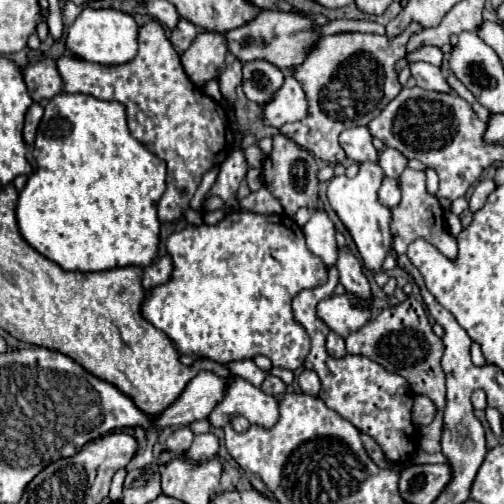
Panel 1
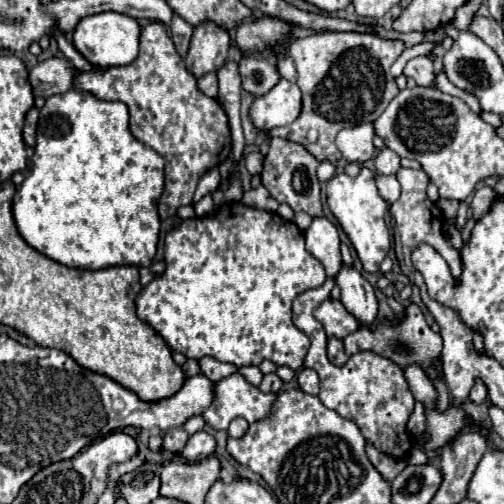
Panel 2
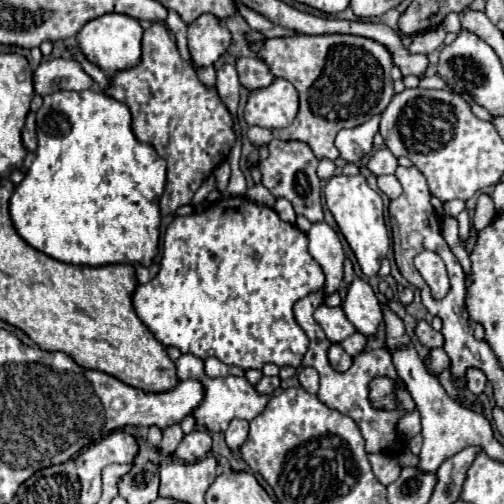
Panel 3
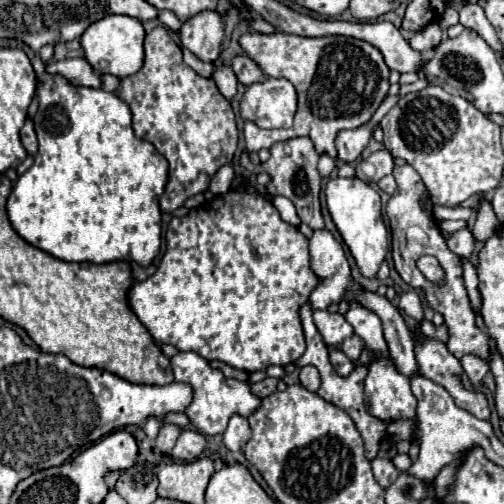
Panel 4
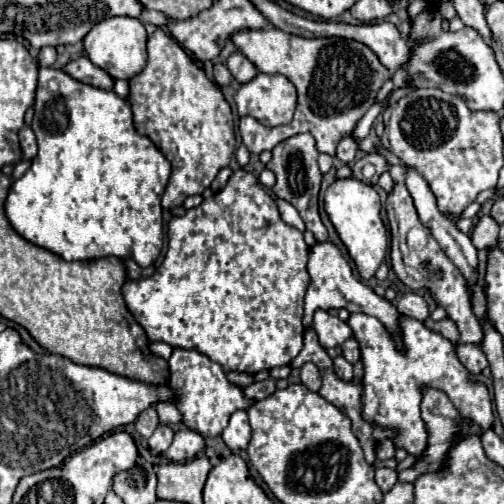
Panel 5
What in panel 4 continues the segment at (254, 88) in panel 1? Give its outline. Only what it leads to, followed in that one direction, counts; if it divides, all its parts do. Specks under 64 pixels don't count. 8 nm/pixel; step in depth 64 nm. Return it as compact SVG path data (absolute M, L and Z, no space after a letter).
M244 54L232 58L232 70L234 70L238 82L242 82L244 86L250 86L254 82L262 82L266 78L264 72L258 68L258 64Z

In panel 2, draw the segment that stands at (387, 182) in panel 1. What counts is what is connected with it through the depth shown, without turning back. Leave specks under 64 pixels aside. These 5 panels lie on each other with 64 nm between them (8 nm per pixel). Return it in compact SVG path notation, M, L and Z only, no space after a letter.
M378 174L376 176L376 186L378 186L378 192L380 196L386 200L386 202L396 202L398 196L400 196L400 184L396 180L396 176L384 176L384 174Z

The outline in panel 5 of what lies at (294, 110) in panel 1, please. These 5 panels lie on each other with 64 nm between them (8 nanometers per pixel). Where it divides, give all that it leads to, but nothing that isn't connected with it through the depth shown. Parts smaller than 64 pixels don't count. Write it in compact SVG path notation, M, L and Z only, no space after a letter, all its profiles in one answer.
M258 72L250 82L240 84L234 102L240 116L254 116L266 126L280 126L292 120L296 88L282 74Z

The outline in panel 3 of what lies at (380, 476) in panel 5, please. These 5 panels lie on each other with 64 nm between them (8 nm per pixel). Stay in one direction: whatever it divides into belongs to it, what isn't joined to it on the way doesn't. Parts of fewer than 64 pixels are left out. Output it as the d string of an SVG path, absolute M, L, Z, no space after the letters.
M378 452L378 454L370 454L368 460L370 460L370 464L372 464L374 476L376 476L384 486L392 484L392 482L398 478L400 466L398 466L398 458L396 458L396 456L388 456L388 454Z

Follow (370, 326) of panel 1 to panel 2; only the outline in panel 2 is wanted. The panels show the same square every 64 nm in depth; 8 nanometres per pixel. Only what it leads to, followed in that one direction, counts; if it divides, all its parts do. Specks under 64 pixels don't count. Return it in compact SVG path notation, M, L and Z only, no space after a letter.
M410 304L406 308L406 316L404 320L392 320L392 322L384 322L384 326L380 328L360 328L356 332L352 332L350 336L346 336L344 340L344 350L348 356L356 354L356 352L362 352L362 350L372 350L380 356L386 356L390 358L394 364L398 364L400 368L406 368L408 364L420 364L426 374L434 380L436 384L436 390L438 390L438 406L440 410L446 410L450 406L450 400L448 400L448 388L444 384L444 380L440 380L434 370L432 370L432 362L438 360L440 352L442 352L442 336L432 332L432 328L426 324L424 320L424 314L420 312L420 308L416 304Z

